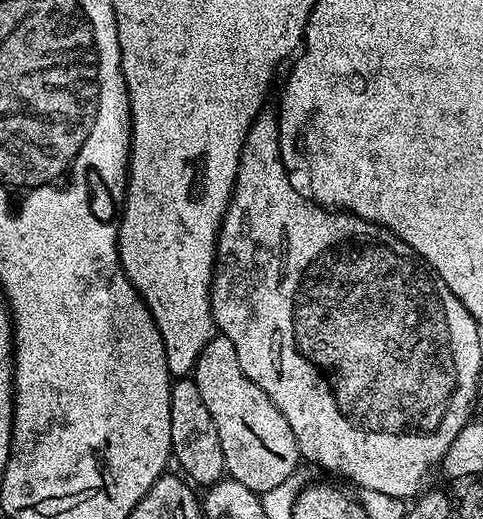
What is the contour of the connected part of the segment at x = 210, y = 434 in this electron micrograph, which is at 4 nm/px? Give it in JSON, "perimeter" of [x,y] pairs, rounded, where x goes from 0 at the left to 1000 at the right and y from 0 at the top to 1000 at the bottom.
{"perimeter":[[[381,723],[356,734],[352,753],[352,854],[354,879],[373,894],[371,909],[400,936],[437,938],[466,917],[460,854],[451,846],[451,823],[443,823],[443,807],[435,807],[435,792],[427,792],[427,776],[418,776],[418,759],[410,755],[404,732]]]}

